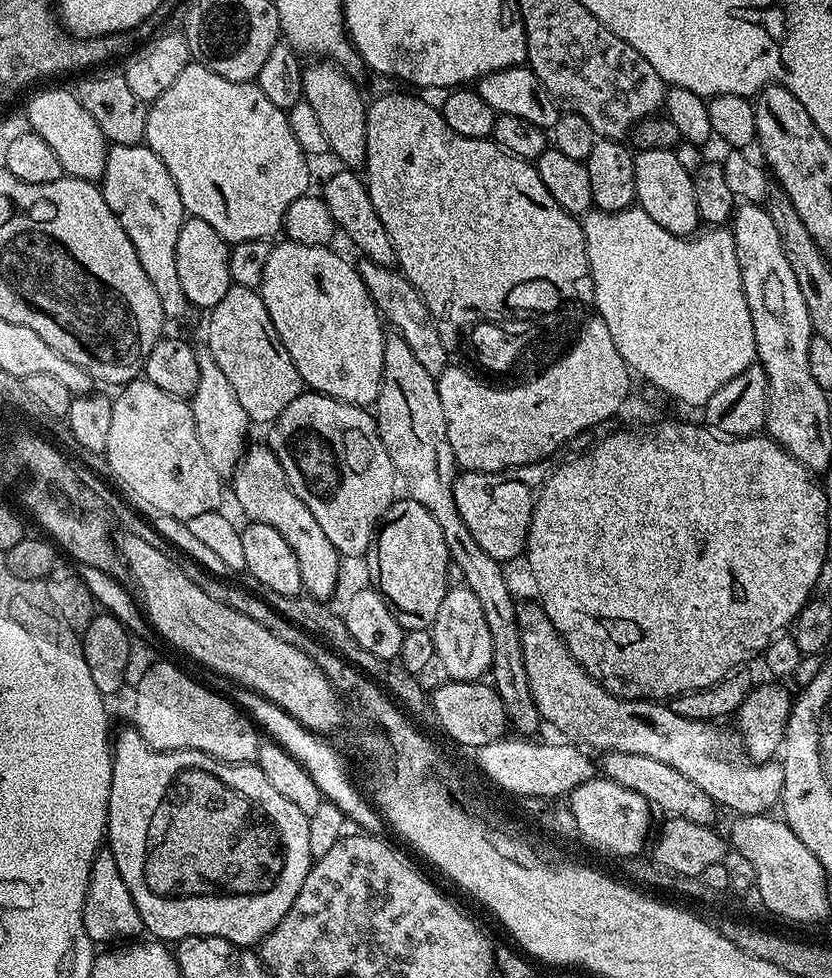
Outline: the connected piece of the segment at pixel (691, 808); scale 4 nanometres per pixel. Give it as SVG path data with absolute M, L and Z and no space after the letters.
M625 752L603 753L604 772L607 779L618 782L618 786L626 786L628 790L634 790L646 798L653 809L660 808L672 818L679 818L686 822L698 822L699 824L715 825L718 805L712 801L706 790L700 790L674 766L666 766L666 762L657 762L655 758L646 758L646 754L626 754Z

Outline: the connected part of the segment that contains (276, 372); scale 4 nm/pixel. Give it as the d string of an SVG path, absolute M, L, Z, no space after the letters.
M233 286L207 316L212 327L212 341L207 347L214 362L226 373L230 390L234 390L238 402L242 402L242 410L246 410L253 425L271 426L278 414L305 391L306 385L290 358L290 350L286 350L282 338L278 338L278 330L274 330L274 322L270 322L259 291Z

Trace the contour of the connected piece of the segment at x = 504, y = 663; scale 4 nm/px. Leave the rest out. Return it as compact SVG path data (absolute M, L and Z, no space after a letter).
M395 334L385 335L382 362L380 393L374 405L376 429L382 438L382 446L386 446L386 454L390 454L390 462L396 467L397 477L402 481L403 487L404 484L408 487L407 495L426 506L426 510L434 514L434 522L442 526L442 538L446 538L449 561L460 567L464 584L482 605L482 614L486 614L486 626L490 626L490 683L500 695L509 725L513 729L516 727L521 737L535 737L533 735L542 727L542 721L534 702L534 694L528 685L522 658L518 606L516 608L512 602L512 592L504 577L505 565L482 550L455 505L453 488L458 465L446 430L442 398L438 398L437 377L430 375L419 364L418 358L414 358L410 346L406 346L406 338Z

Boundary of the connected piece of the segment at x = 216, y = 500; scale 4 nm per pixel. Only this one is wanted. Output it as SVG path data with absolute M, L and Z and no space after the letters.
M143 378L131 380L117 392L120 393L112 400L110 438L106 449L108 468L113 476L111 479L125 493L138 494L138 498L154 506L154 510L162 510L162 514L170 514L185 522L190 518L198 518L198 514L203 512L217 511L221 507L220 499L224 492L226 496L226 488L220 485L223 484L222 478L215 466L208 462L206 450L202 450L202 442L198 442L191 403L179 396L166 394L166 390L158 390L154 382Z

